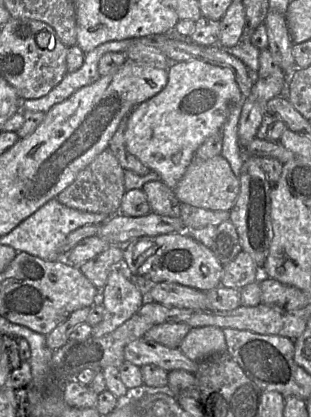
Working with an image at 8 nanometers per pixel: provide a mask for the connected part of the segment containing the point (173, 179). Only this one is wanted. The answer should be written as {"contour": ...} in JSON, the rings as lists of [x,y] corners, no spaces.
{"contour":[[[185,61],[174,63],[167,71],[168,81],[165,88],[154,97],[137,105],[127,116],[125,141],[129,152],[150,171],[156,172],[167,187],[174,190],[193,160],[196,150],[207,138],[223,128],[231,107],[243,103],[244,99],[234,74],[228,68],[202,61]]]}

